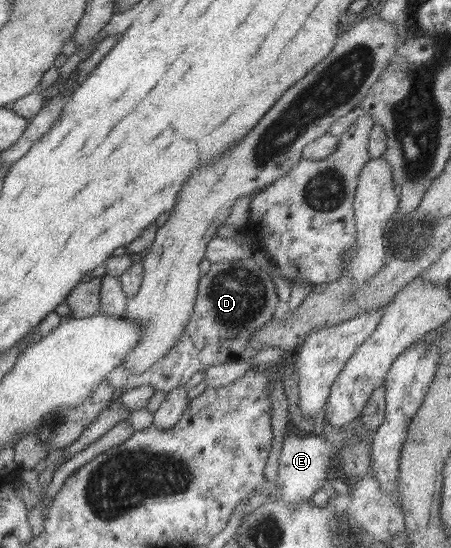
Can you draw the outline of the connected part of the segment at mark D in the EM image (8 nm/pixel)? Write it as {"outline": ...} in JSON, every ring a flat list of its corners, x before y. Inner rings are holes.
{"outline":[[250,257,210,262,207,274,199,277,193,312,185,323,177,342,174,342,173,346,170,346,170,349,153,362,147,370,140,373,130,373,129,369,124,369,123,365,119,365,111,369,104,380,118,392,141,385,149,385,153,390,169,392,174,388,182,387,189,377,198,370,203,371,211,365,240,360,248,352,246,344,249,335,253,331,257,332,261,325,272,319,271,315,275,304,277,304,276,285,269,278,268,272,265,266,253,261]]}

